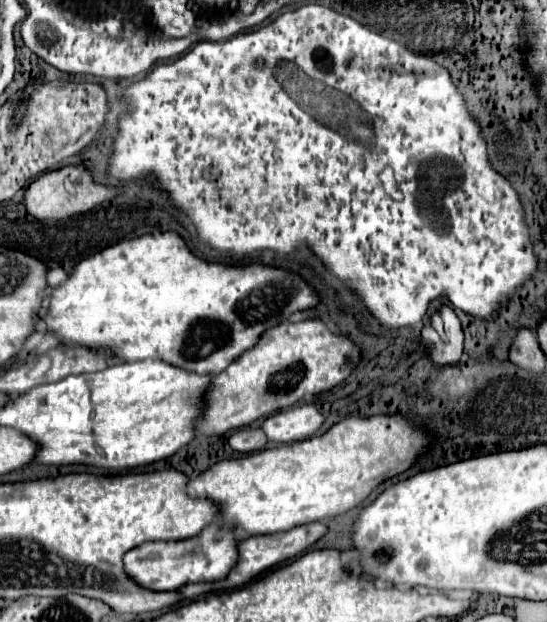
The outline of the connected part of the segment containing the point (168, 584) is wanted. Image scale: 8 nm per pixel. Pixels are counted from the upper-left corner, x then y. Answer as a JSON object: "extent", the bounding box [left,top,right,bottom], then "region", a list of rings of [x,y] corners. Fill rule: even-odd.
{"extent":[123,525,237,591],"region":[[[217,525],[205,527],[199,535],[185,541],[155,541],[143,543],[123,555],[123,567],[129,579],[149,591],[175,591],[185,583],[217,581],[223,579],[237,561],[237,539],[233,531],[219,529]]]}

